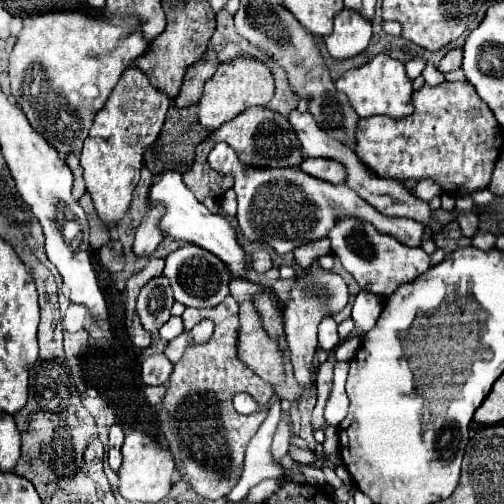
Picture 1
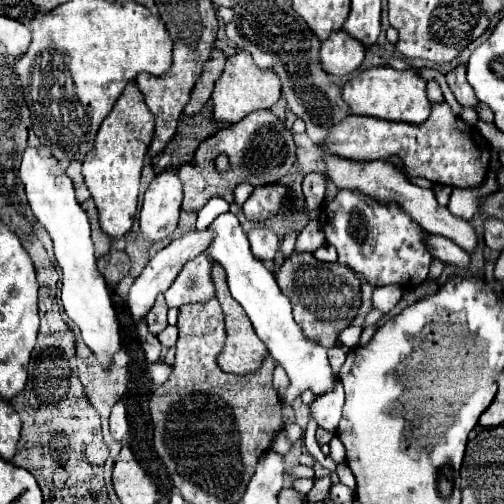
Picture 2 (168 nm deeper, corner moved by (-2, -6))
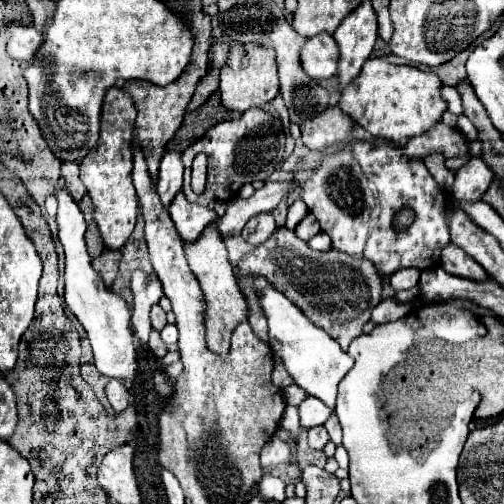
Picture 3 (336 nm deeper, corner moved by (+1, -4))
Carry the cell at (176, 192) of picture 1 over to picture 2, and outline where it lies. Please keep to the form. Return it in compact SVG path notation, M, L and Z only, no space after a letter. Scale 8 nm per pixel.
M224 212L208 228L214 230L214 242L208 246L206 254L212 260L218 260L222 264L222 268L226 270L230 294L246 310L258 338L266 344L270 356L280 366L284 366L284 370L290 378L284 402L292 404L306 390L312 390L314 396L332 392L332 388L338 384L338 376L334 376L334 372L332 372L326 348L316 344L314 340L306 338L302 328L294 322L290 300L280 292L274 274L268 272L264 268L264 264L252 256L246 232L242 230L238 218L232 212Z

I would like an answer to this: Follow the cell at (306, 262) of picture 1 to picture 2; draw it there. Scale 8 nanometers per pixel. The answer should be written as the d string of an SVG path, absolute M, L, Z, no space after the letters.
M310 220L296 240L296 252L314 252L324 244L324 232L318 220Z

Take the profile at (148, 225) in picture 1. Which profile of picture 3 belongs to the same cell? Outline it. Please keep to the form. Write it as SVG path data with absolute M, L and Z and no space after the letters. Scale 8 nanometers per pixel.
M165 152L159 166L159 178L155 182L155 190L165 210L169 210L171 202L181 192L181 186L183 186L183 166L179 152Z

